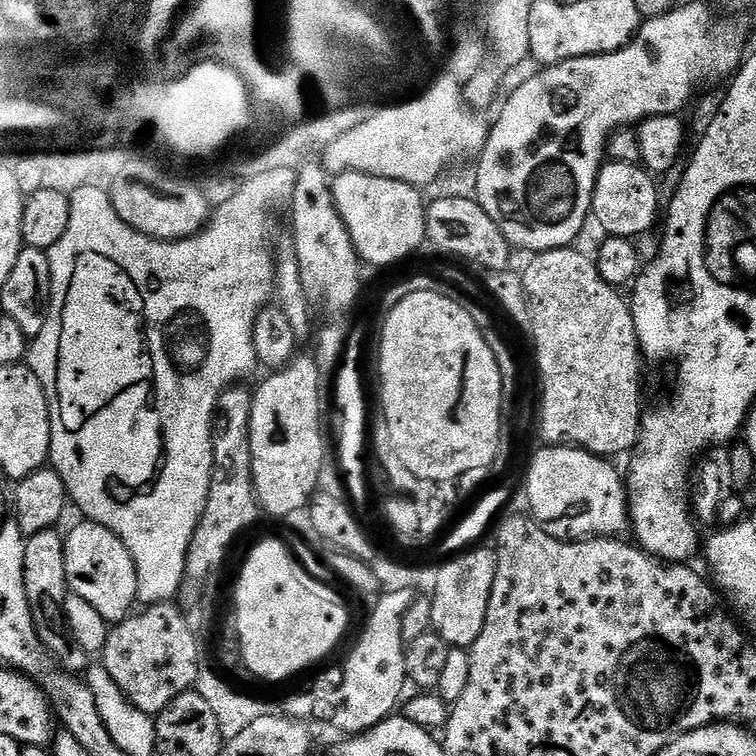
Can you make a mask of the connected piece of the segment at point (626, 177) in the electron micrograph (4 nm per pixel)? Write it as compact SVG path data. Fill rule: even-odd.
M608 162L600 169L594 186L591 215L605 228L608 236L637 238L646 235L655 224L657 227L662 202L660 206L660 192L652 180L655 180L653 173L640 164Z

